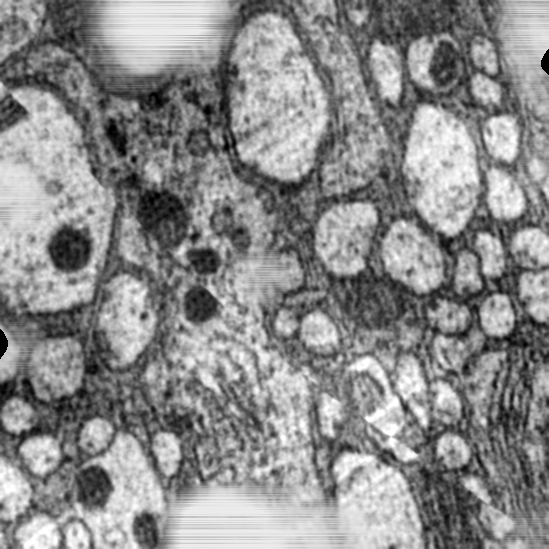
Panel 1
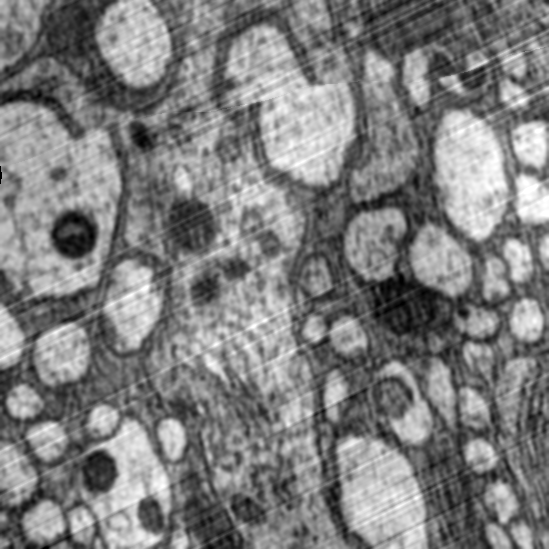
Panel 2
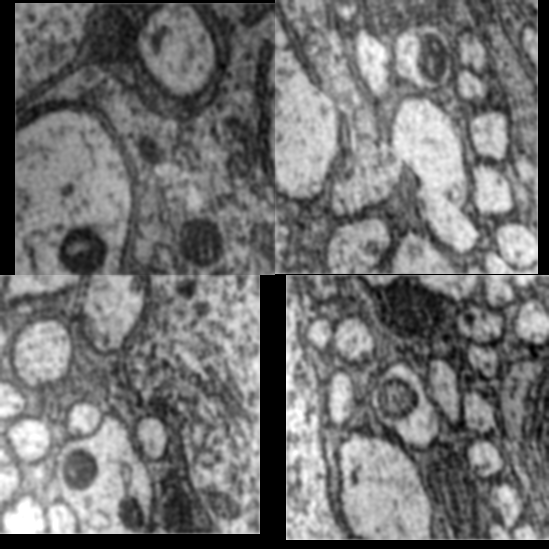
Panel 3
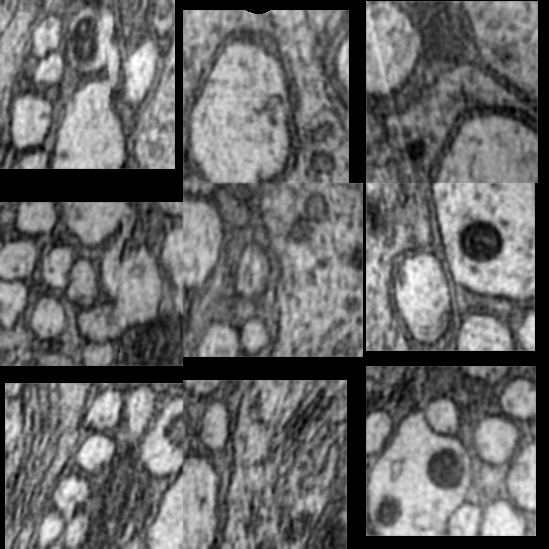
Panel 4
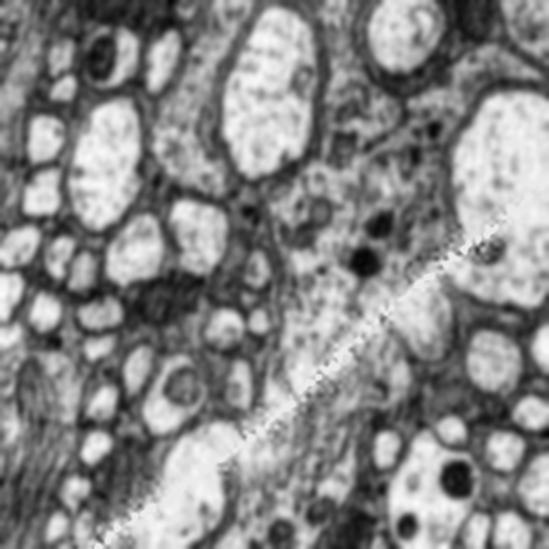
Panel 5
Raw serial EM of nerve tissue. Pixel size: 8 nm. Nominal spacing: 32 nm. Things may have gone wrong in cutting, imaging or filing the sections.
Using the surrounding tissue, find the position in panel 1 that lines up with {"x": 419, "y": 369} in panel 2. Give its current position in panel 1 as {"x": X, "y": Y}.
{"x": 390, "y": 363}

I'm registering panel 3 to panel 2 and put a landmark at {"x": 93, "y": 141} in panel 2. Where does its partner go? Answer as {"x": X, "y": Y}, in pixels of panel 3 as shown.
{"x": 102, "y": 158}

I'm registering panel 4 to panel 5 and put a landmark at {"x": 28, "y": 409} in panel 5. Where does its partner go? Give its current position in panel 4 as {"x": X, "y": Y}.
{"x": 31, "y": 408}

